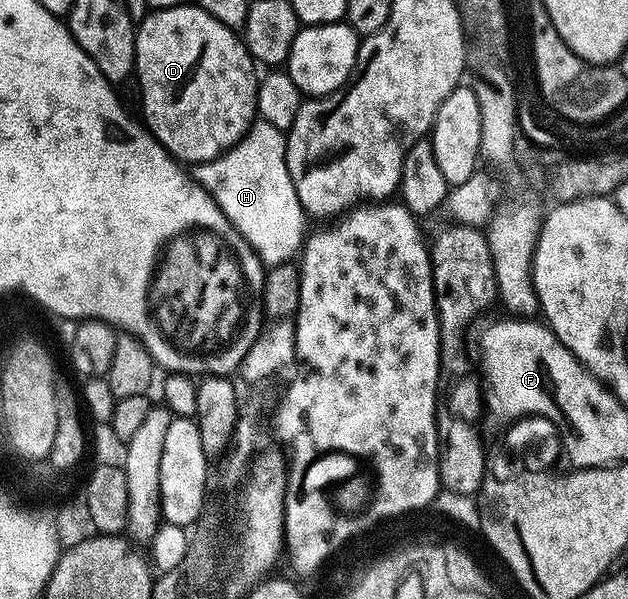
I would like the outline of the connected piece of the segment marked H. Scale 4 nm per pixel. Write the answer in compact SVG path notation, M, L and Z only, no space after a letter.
M262 120L252 122L247 135L237 145L213 160L198 163L193 177L213 196L221 212L225 212L243 239L254 248L264 267L291 262L302 251L309 233L309 218L303 213L301 200L297 200L297 188L293 188L289 176L284 131Z

